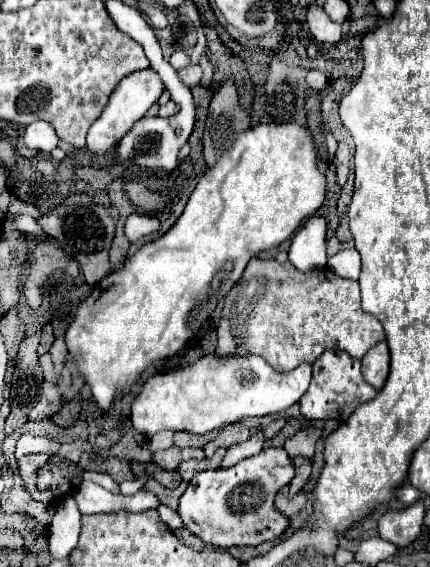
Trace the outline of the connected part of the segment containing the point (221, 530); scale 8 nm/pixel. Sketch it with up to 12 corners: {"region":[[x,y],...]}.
{"region":[[285,449],[197,473],[185,527],[215,547],[279,539]]}

